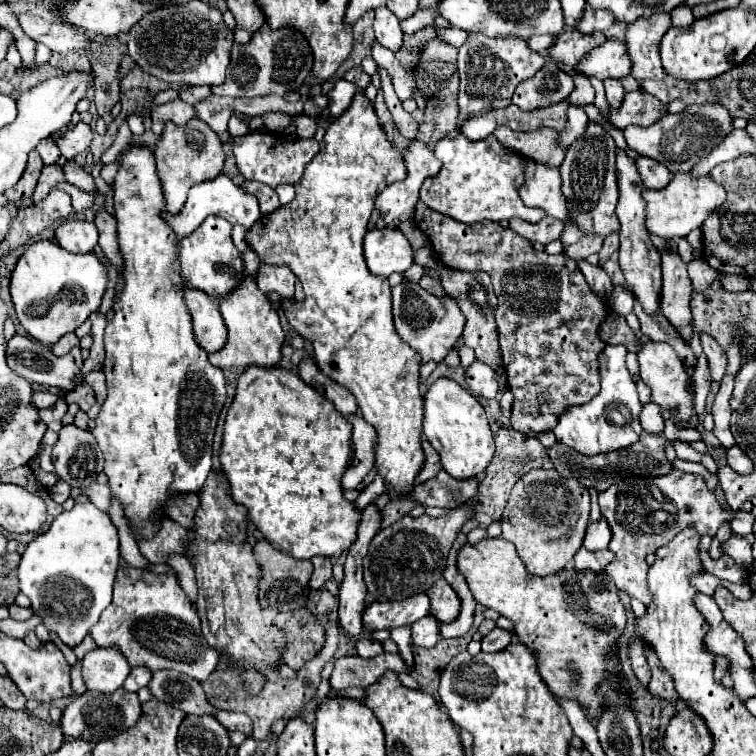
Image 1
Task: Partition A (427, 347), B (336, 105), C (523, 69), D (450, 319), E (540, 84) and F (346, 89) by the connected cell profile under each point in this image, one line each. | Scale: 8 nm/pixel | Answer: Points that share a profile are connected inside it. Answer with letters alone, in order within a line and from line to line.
A D
B F
C
E

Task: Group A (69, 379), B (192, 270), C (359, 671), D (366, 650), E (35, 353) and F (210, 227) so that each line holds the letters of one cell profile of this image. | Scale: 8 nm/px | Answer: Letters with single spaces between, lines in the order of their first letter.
A E
B F
C
D

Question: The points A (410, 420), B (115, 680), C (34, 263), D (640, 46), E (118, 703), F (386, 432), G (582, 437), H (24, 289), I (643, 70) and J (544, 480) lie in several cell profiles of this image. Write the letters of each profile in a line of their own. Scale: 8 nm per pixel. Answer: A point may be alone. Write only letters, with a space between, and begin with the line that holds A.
A F
B
C H
D I
E
G
J

